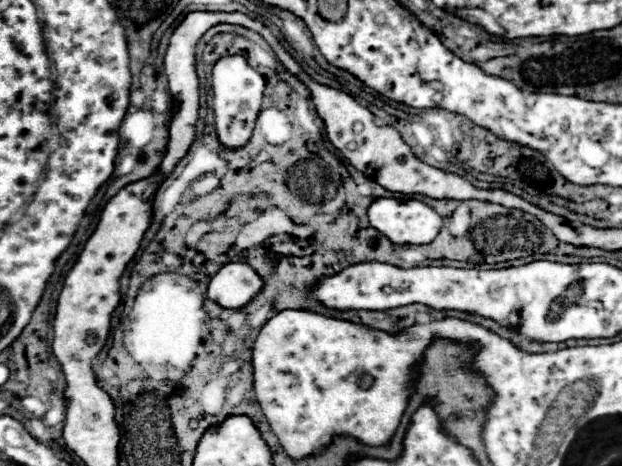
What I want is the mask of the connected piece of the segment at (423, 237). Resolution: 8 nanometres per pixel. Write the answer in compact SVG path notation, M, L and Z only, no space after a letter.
M376 199L368 209L368 219L370 219L370 225L376 231L380 231L384 237L388 237L394 245L428 245L438 237L442 229L442 217L426 203L416 199L410 199L410 201Z

